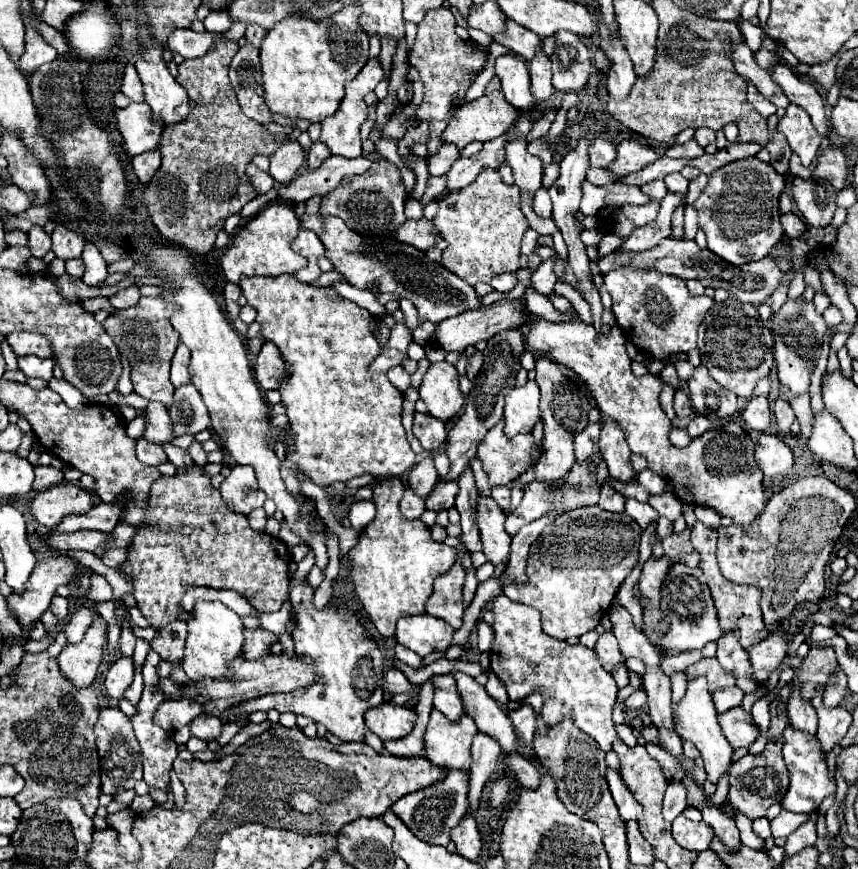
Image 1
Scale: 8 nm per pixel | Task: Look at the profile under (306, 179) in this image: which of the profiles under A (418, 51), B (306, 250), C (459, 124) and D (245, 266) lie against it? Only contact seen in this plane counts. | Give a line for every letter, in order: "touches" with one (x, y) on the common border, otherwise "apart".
A: apart
B: apart
C: apart
D: touches (286, 203)

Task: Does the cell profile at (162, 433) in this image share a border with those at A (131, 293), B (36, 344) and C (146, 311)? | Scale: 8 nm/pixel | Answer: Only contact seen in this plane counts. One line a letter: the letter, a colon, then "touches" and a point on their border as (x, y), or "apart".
A: apart
B: apart
C: touches (158, 400)

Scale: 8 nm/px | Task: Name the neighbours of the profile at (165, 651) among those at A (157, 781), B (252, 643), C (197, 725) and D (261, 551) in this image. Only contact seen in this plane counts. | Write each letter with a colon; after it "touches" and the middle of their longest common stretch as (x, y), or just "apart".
A: touches (156, 652)
B: apart
C: apart
D: touches (171, 622)

